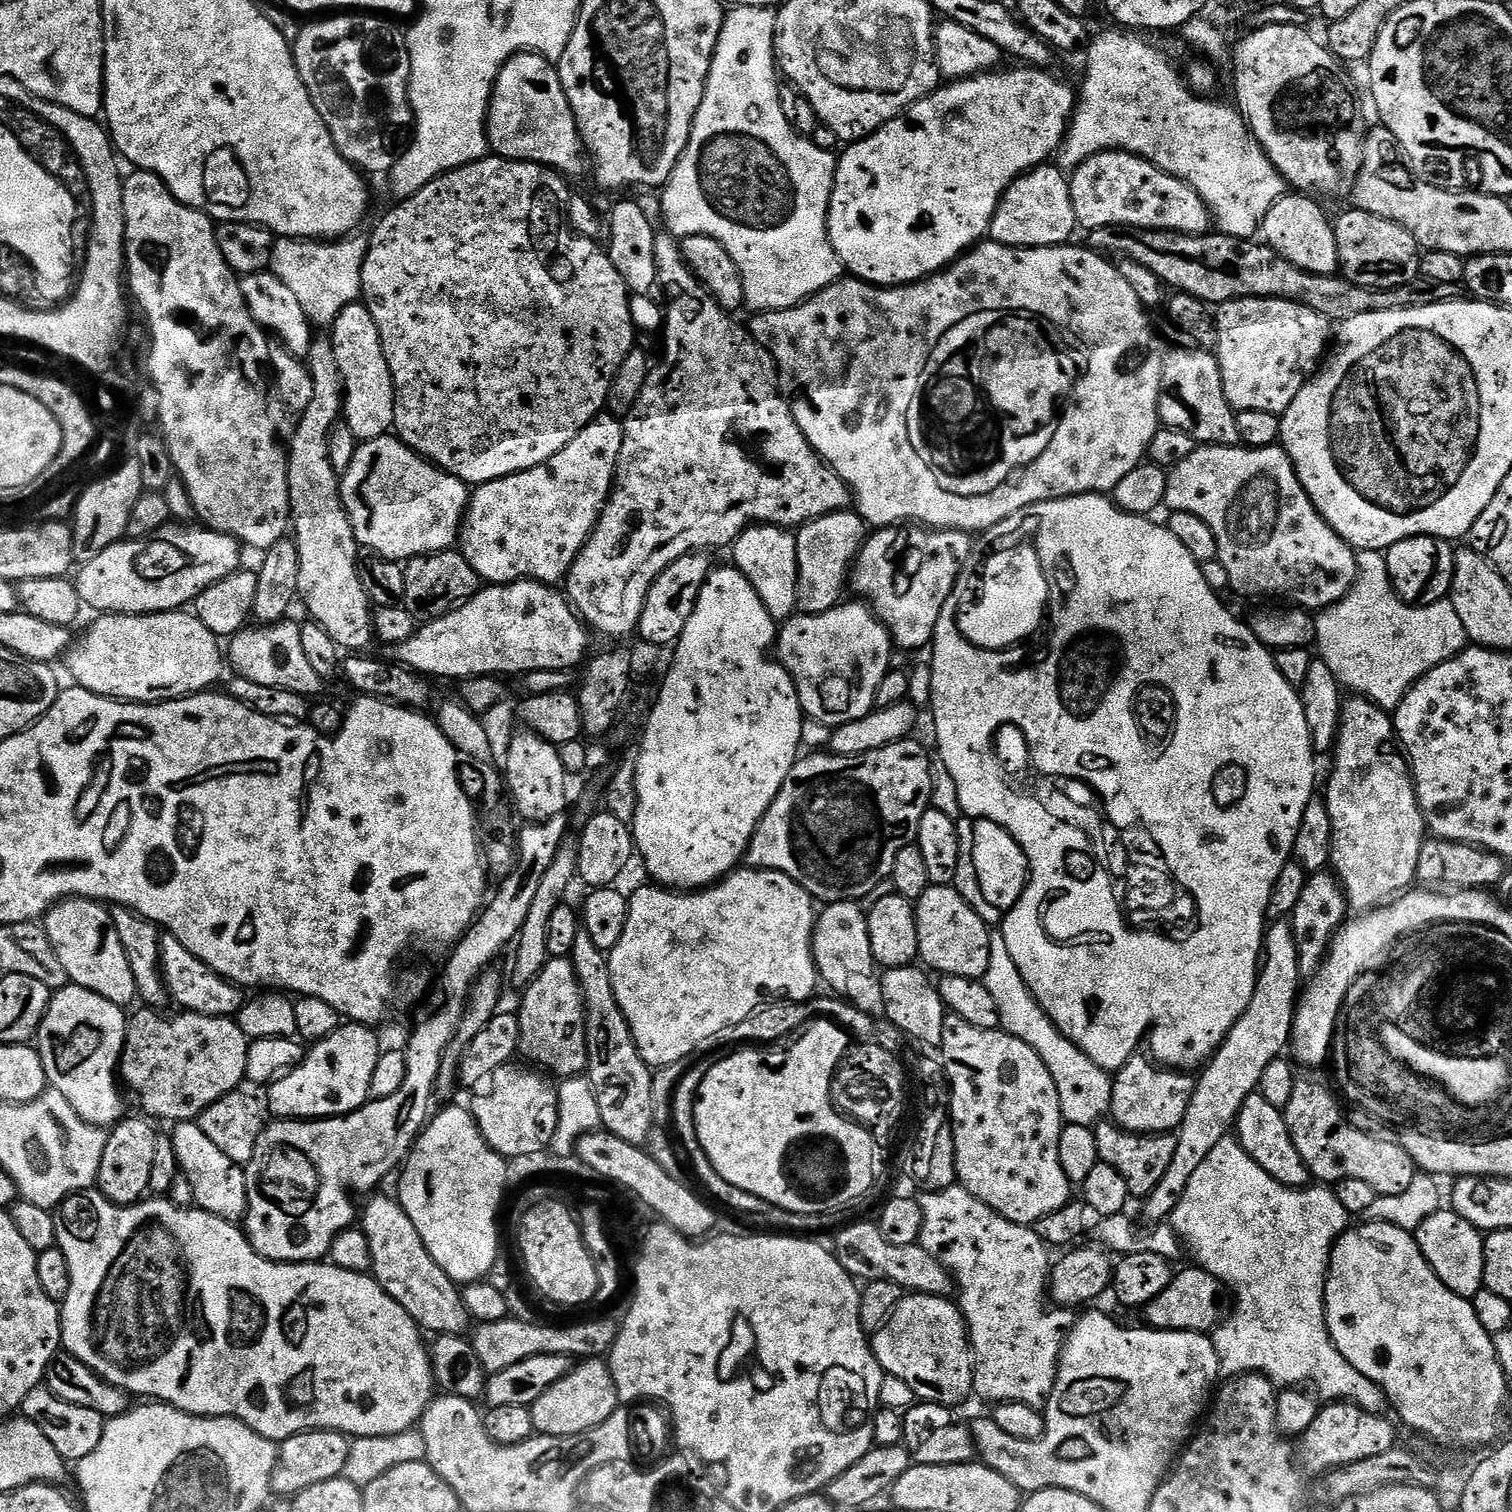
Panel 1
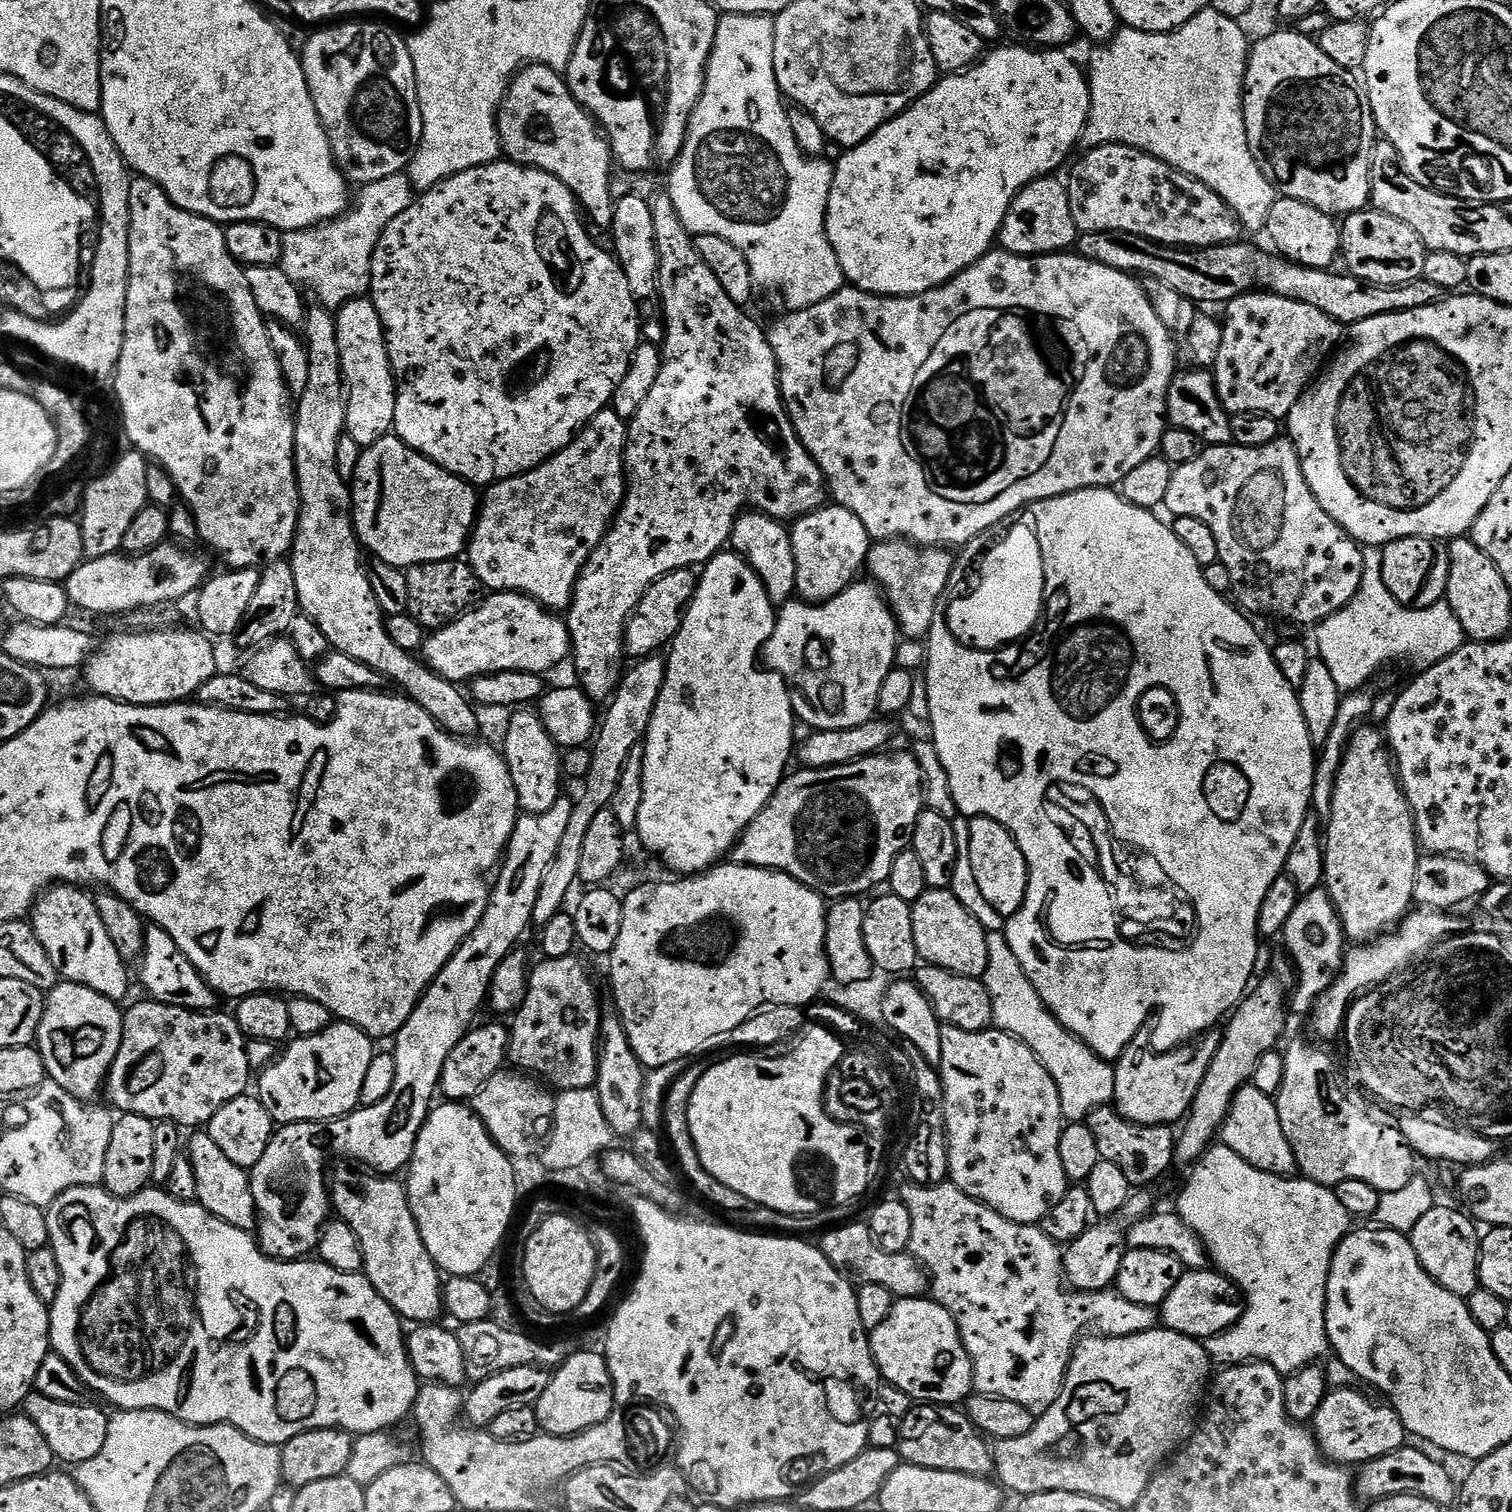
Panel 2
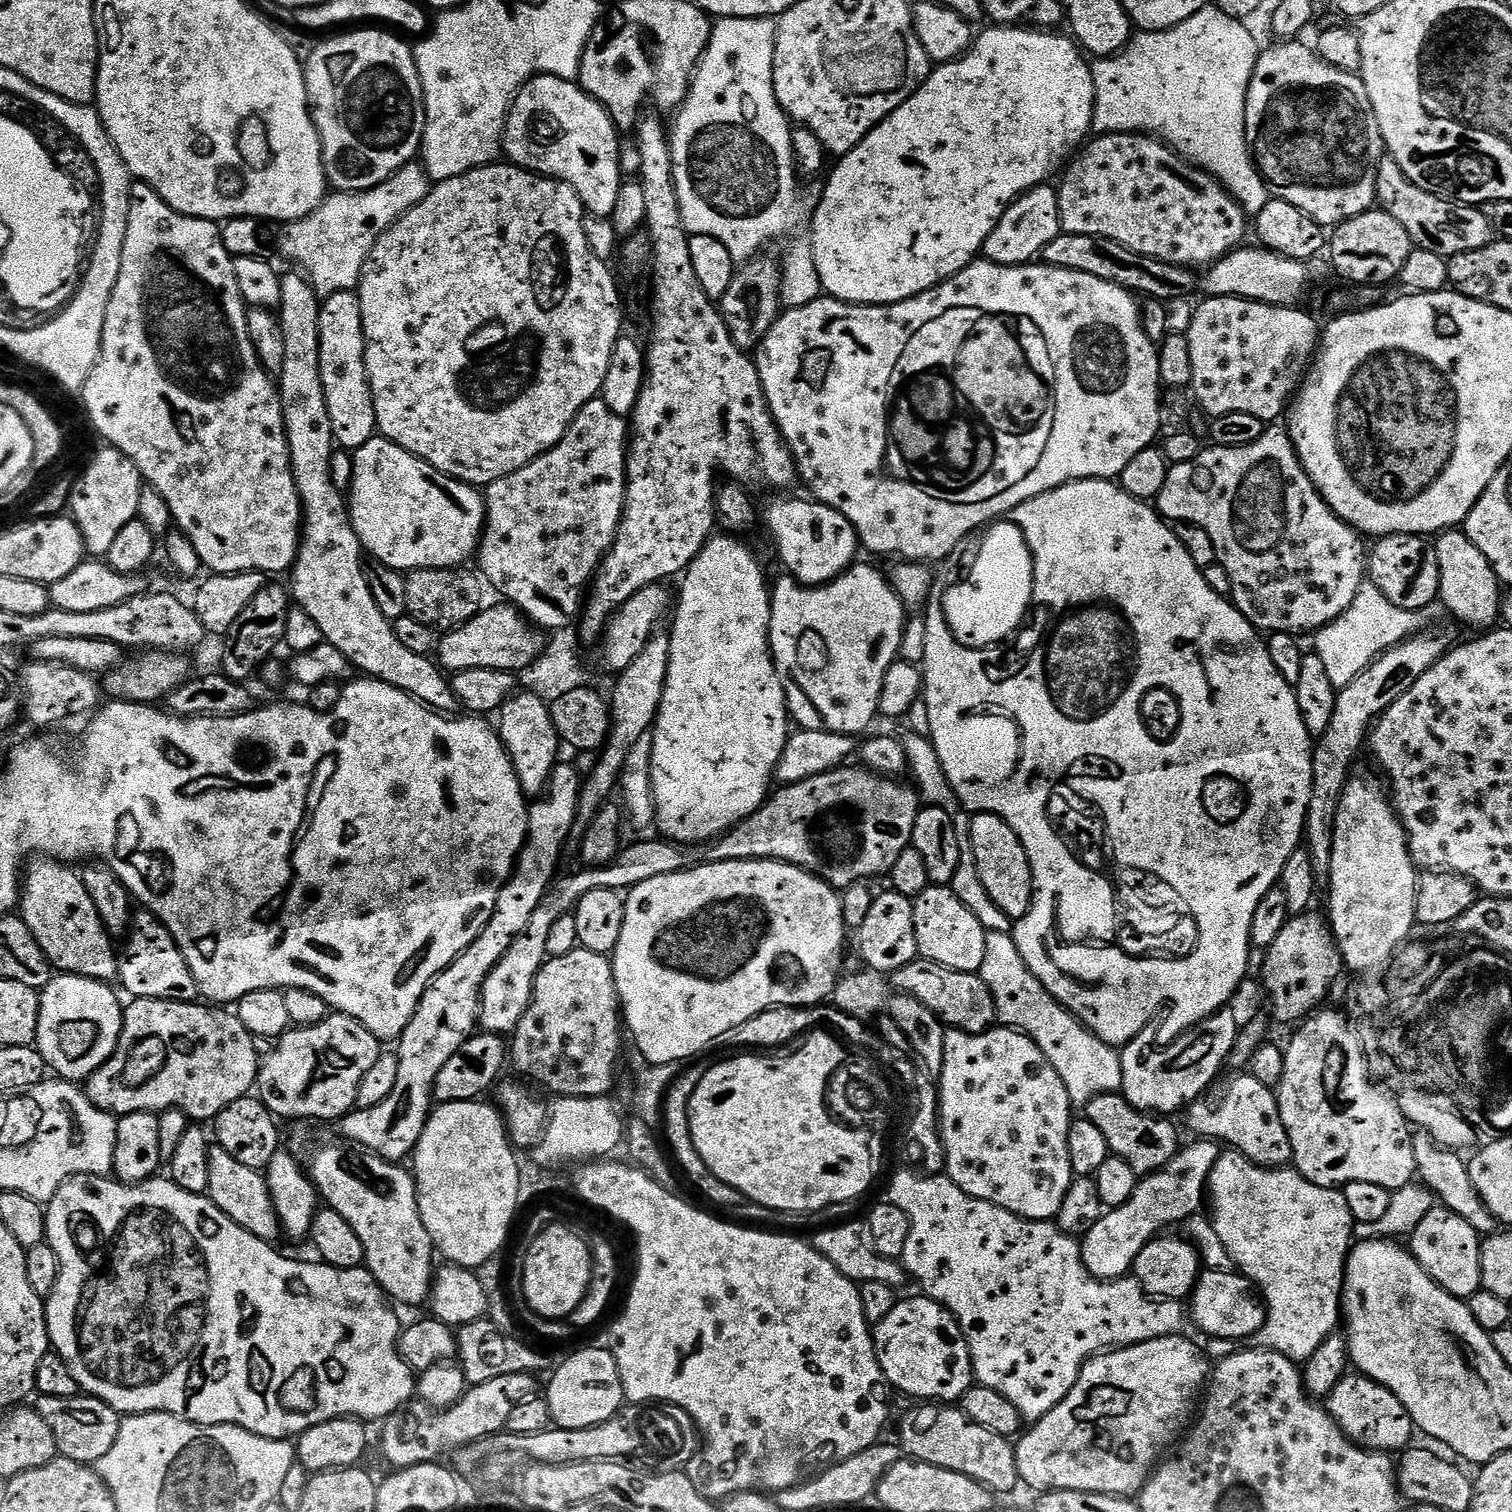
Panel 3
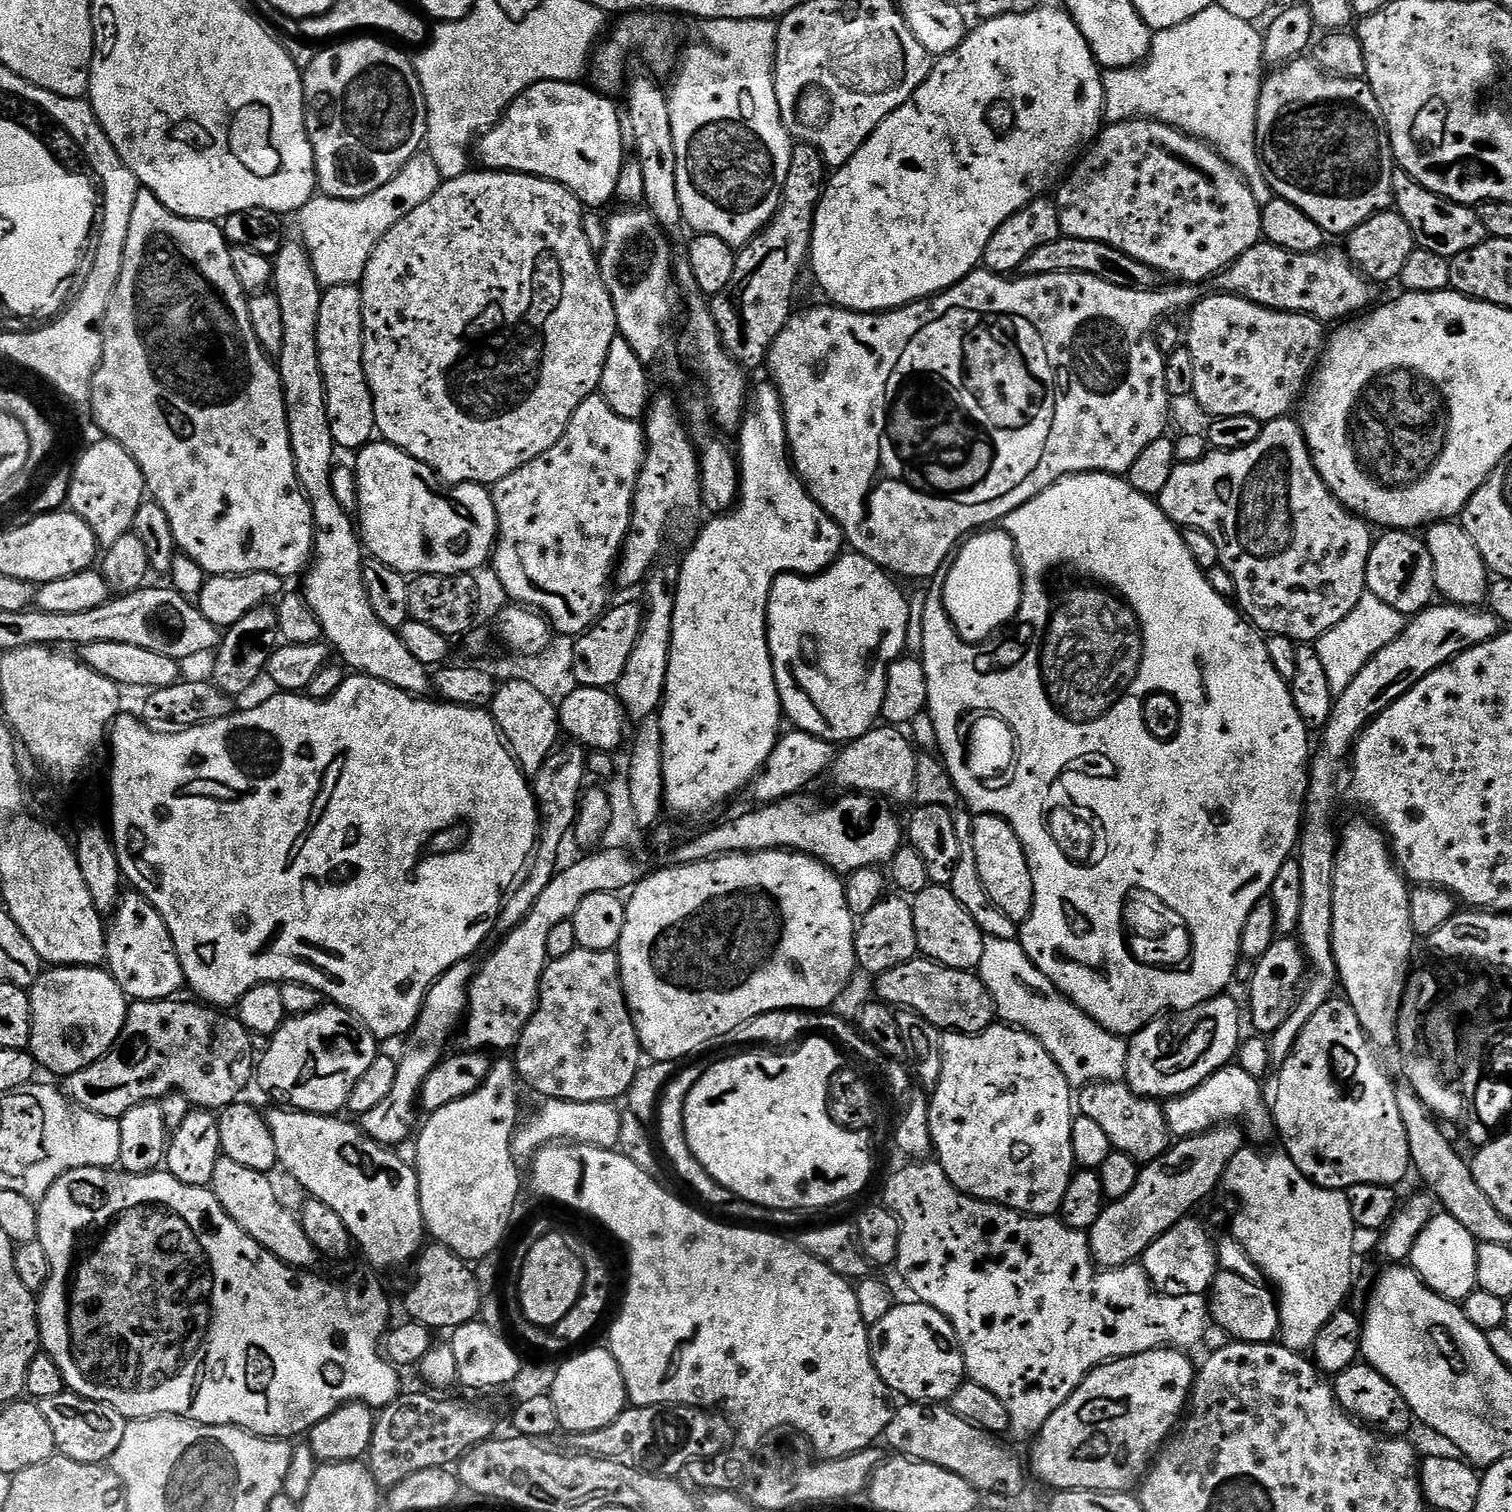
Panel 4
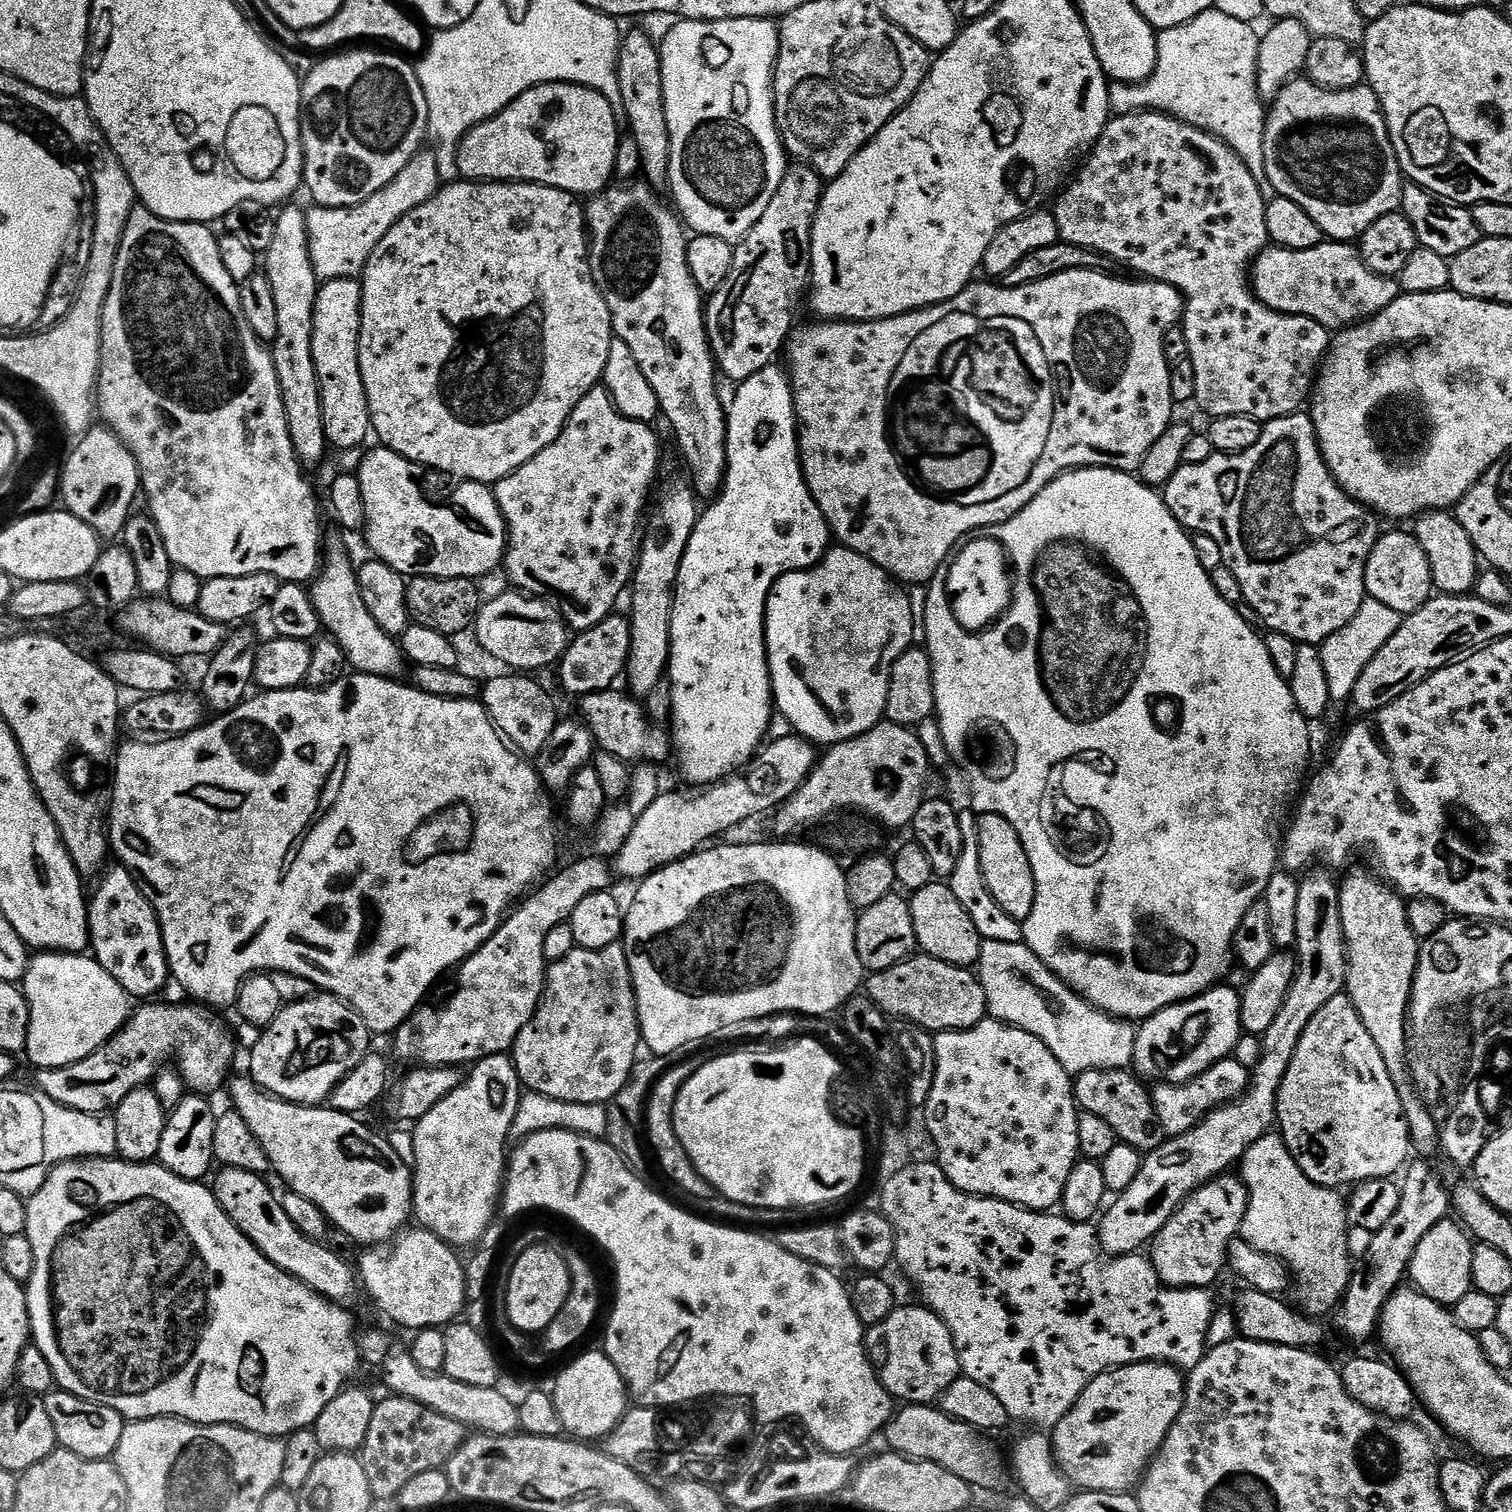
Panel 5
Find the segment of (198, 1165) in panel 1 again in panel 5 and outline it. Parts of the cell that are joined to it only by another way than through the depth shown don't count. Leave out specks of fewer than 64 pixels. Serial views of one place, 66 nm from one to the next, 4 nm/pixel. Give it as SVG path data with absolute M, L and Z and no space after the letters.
M221 1167L215 1173L216 1184L214 1191L216 1201L222 1206L224 1213L230 1217L259 1248L260 1253L274 1266L278 1266L286 1274L290 1274L296 1280L300 1280L307 1288L312 1288L319 1296L323 1296L333 1302L348 1302L352 1295L358 1292L358 1276L352 1268L336 1252L331 1252L319 1240L306 1238L294 1222L286 1214L284 1205L279 1195L272 1193L270 1185L264 1181L265 1177L258 1172L247 1172L237 1168Z

